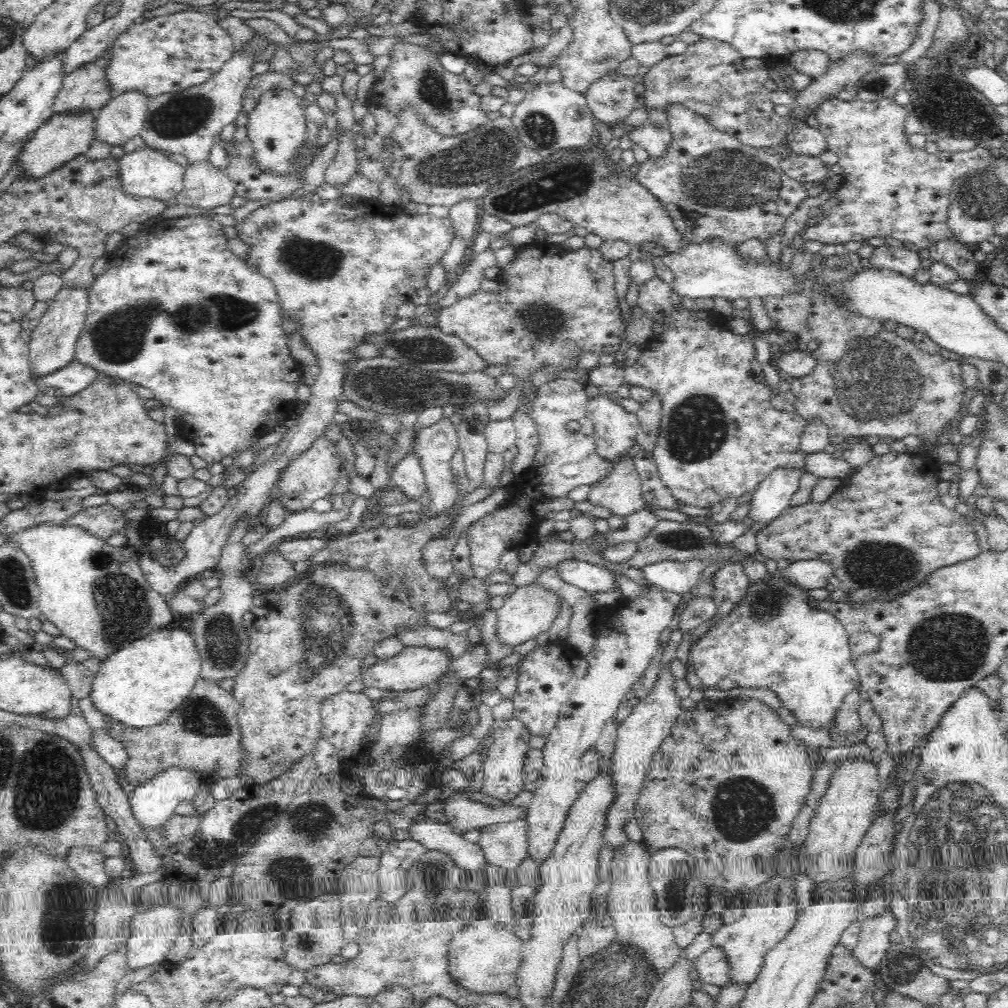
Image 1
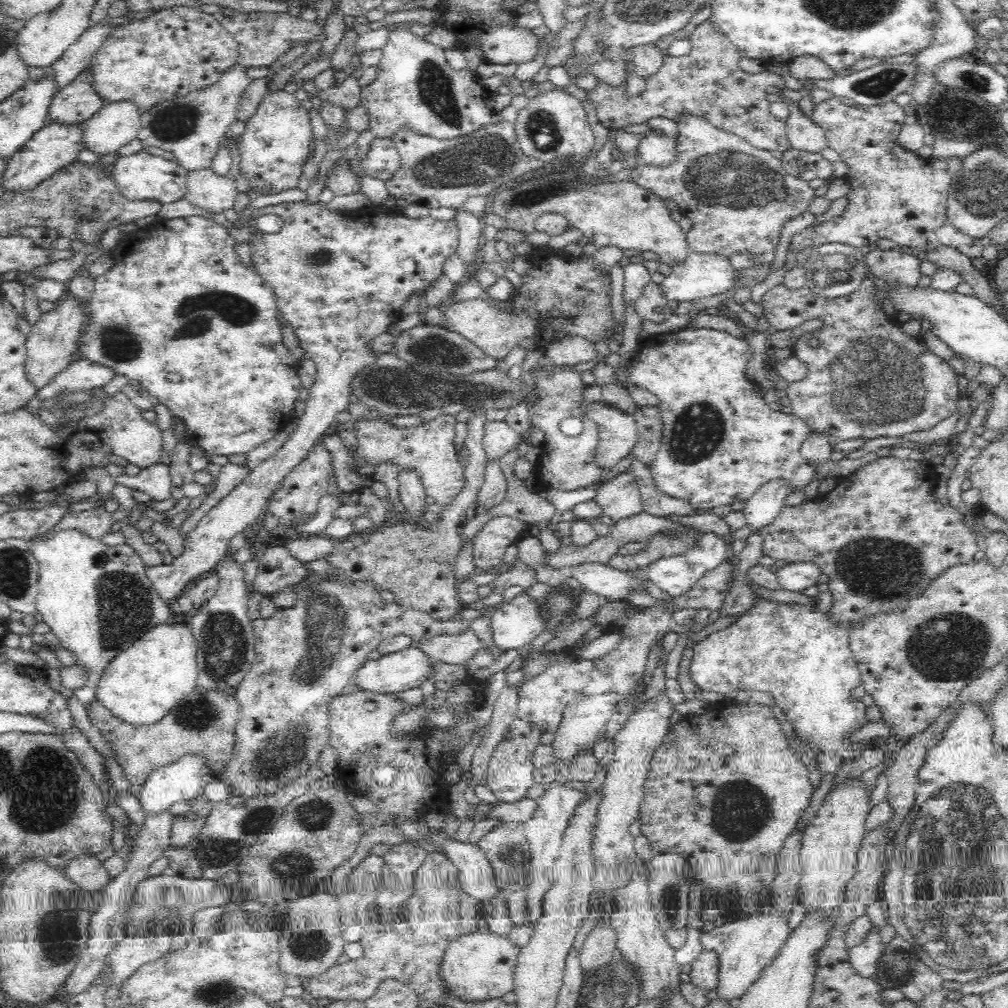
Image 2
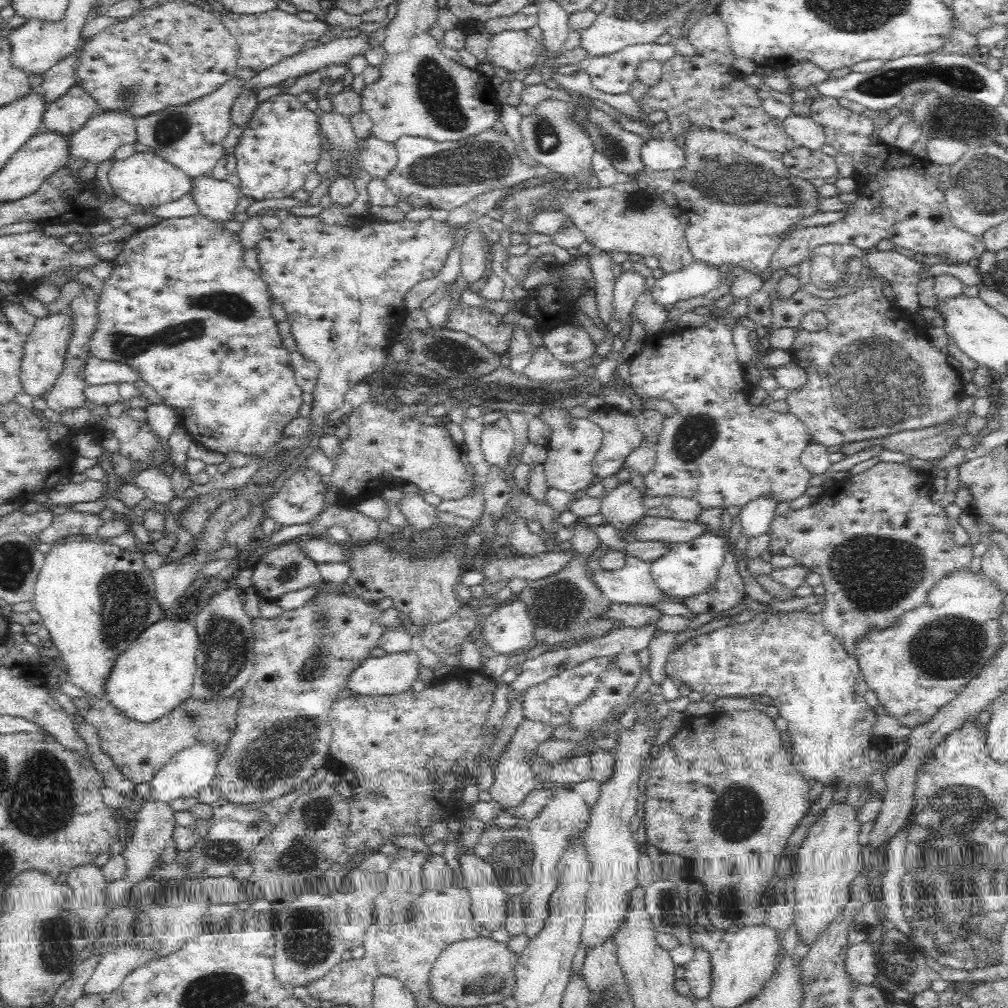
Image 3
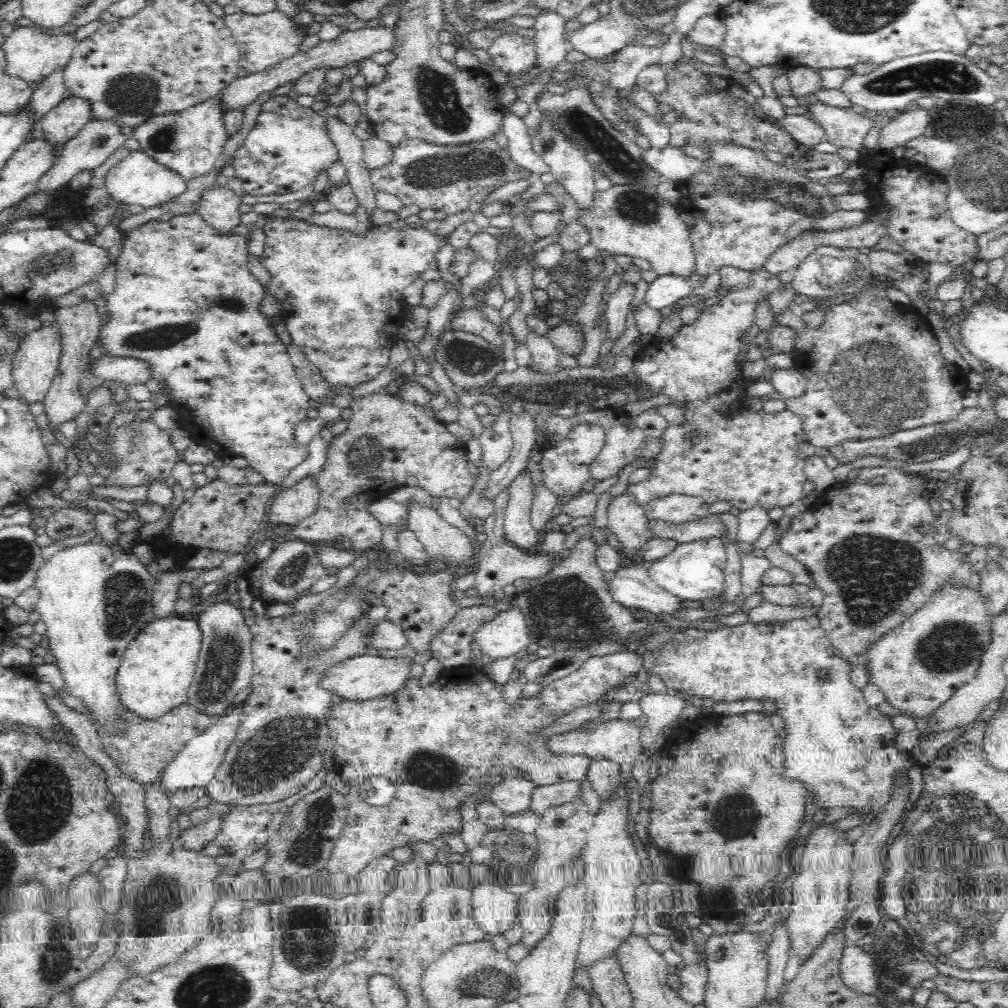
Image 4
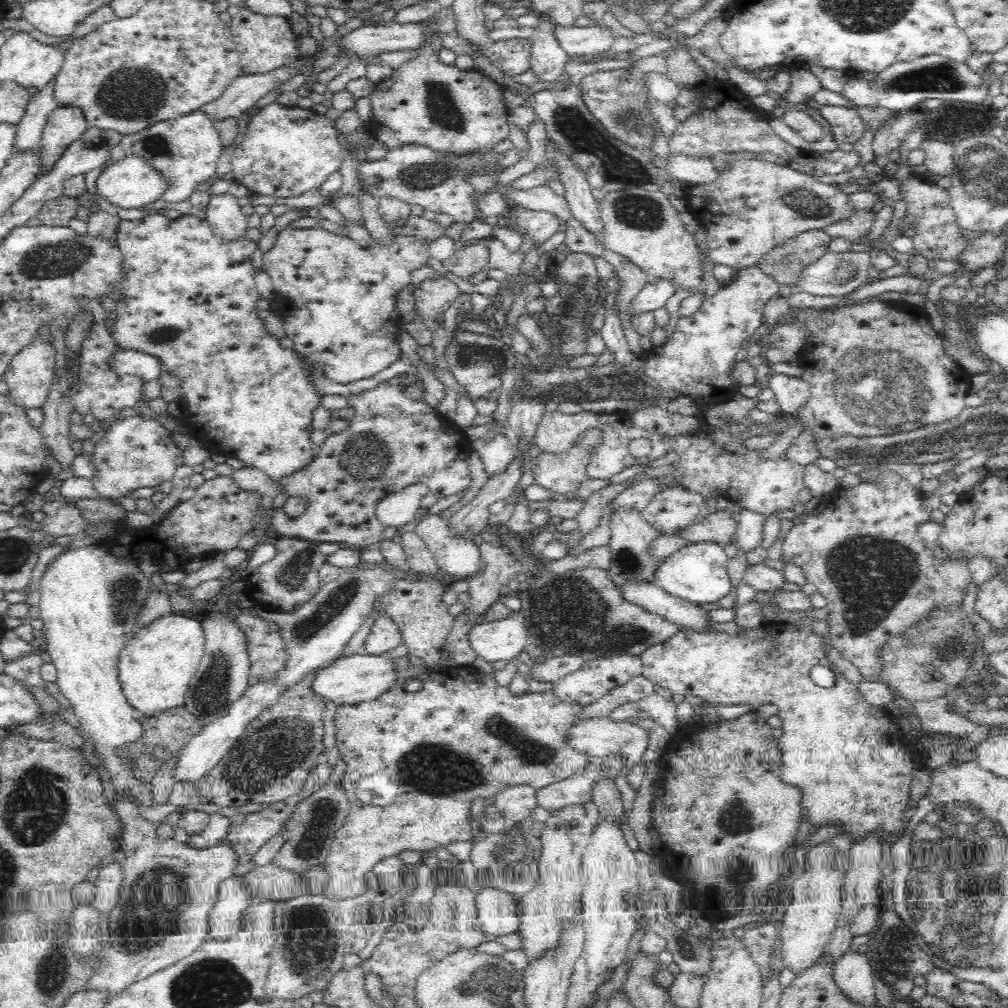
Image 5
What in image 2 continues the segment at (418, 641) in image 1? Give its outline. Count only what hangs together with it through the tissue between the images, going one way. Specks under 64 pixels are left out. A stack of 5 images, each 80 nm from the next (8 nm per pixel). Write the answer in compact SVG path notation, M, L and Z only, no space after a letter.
M472 629L466 630L460 636L444 634L415 645L432 659L460 666L466 666L478 654L478 650L484 647Z

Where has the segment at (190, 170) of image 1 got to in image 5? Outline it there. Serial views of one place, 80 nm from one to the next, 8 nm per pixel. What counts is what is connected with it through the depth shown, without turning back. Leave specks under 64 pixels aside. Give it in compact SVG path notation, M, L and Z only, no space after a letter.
M228 192L216 196L210 194L210 206L206 210L206 220L215 237L224 244L246 239L247 216L240 211L236 198Z

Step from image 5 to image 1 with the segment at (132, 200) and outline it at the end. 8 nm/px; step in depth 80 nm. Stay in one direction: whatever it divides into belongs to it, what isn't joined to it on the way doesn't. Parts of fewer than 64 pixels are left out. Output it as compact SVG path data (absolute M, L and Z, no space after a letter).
M138 148L135 152L124 155L117 161L119 181L128 196L154 198L167 203L183 190L185 167L172 160L158 149Z

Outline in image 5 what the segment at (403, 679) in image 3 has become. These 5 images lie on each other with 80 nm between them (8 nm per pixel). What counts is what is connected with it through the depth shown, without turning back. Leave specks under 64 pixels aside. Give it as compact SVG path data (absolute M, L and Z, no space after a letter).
M354 654L343 656L323 669L315 672L315 677L310 685L310 692L324 701L335 705L355 705L375 699L379 694L388 690L395 681L395 666L391 658L382 655L370 656Z

